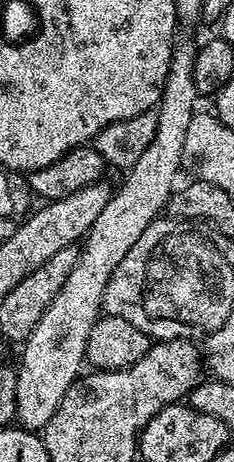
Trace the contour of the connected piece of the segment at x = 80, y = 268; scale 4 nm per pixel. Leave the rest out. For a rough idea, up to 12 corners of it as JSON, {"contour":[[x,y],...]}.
{"contour":[[174,46],[155,137],[22,344],[16,422],[44,430],[123,256],[176,188],[199,99]]}

